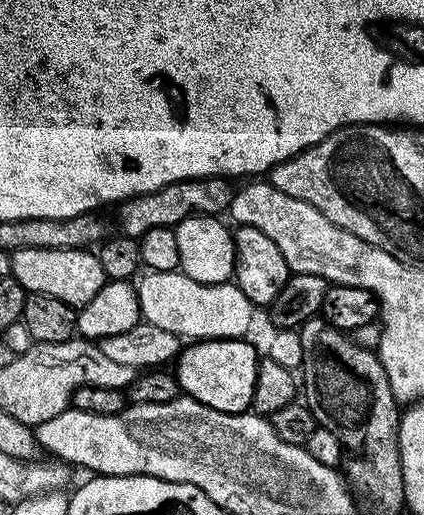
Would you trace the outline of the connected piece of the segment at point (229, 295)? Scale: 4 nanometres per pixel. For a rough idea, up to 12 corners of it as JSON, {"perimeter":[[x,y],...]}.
{"perimeter":[[146,272],[142,317],[183,340],[246,338],[233,281]]}

